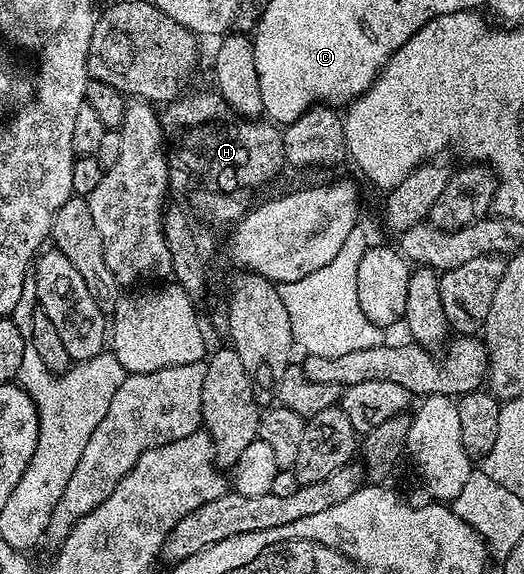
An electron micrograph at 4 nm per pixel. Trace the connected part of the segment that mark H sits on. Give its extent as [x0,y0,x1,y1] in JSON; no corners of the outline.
[161,89,288,193]

